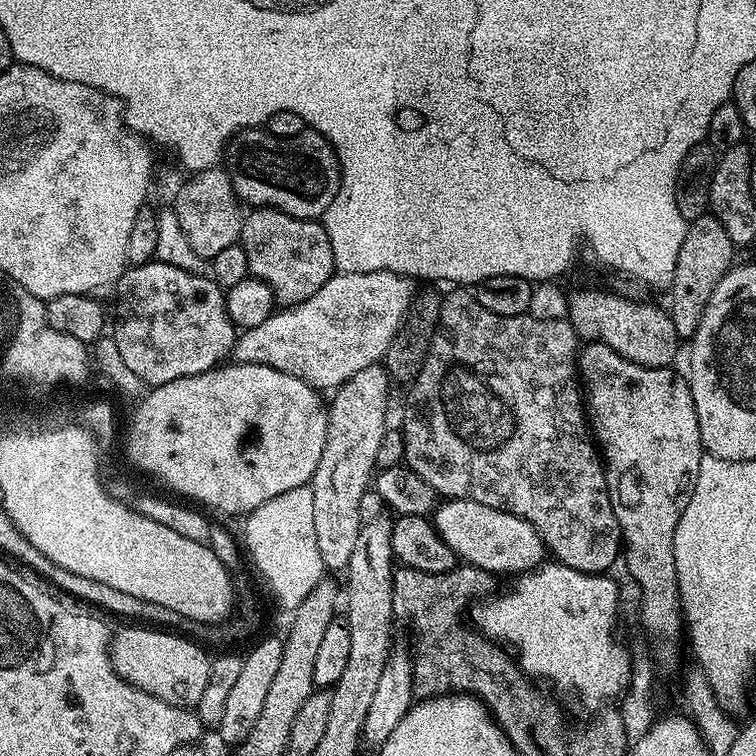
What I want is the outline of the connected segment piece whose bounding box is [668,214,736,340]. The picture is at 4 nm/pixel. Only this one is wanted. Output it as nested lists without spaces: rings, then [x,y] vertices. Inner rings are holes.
[[[705,214],[688,224],[678,260],[675,262],[674,276],[668,287],[668,294],[670,294],[668,313],[671,321],[674,322],[679,339],[691,339],[696,332],[705,303],[709,300],[714,286],[731,268],[734,252],[736,252],[736,245],[730,242],[730,236],[715,216]]]

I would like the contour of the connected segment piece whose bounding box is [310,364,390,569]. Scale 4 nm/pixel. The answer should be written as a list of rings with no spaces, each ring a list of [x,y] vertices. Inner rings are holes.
[[[371,364],[364,370],[358,370],[354,378],[335,389],[336,396],[327,405],[328,429],[326,430],[326,446],[322,446],[322,458],[318,458],[318,470],[314,470],[310,487],[314,494],[314,534],[318,538],[318,554],[322,554],[322,562],[329,569],[343,569],[350,562],[350,554],[354,554],[354,542],[358,542],[360,525],[358,502],[362,502],[362,494],[369,491],[370,472],[375,469],[375,455],[378,444],[386,429],[384,415],[388,412],[388,387],[390,381],[387,372],[380,364]]]

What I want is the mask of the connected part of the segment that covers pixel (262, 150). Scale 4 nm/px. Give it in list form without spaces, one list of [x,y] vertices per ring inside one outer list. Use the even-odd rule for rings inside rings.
[[[257,126],[255,128],[245,128],[239,133],[240,139],[240,161],[236,164],[236,169],[231,169],[230,175],[232,178],[232,189],[236,191],[236,199],[248,206],[267,206],[269,208],[276,208],[280,212],[290,214],[299,220],[315,220],[323,217],[324,212],[330,206],[330,202],[334,202],[334,194],[338,194],[338,186],[340,185],[340,159],[336,156],[336,152],[332,149],[332,144],[322,134],[311,130],[305,130],[298,133],[297,136],[286,138],[278,137],[263,127]]]

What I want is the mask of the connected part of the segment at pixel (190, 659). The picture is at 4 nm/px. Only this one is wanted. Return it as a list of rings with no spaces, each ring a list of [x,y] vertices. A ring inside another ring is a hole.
[[[156,626],[140,627],[144,628],[124,628],[111,637],[112,671],[128,684],[146,690],[146,694],[154,694],[154,698],[173,704],[175,708],[195,709],[210,676],[210,656],[195,639],[183,634]]]

